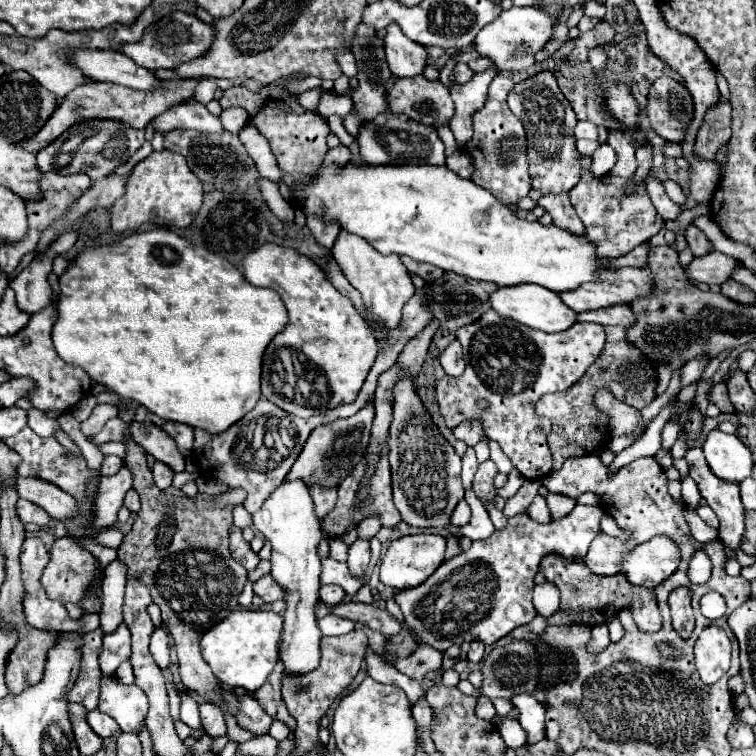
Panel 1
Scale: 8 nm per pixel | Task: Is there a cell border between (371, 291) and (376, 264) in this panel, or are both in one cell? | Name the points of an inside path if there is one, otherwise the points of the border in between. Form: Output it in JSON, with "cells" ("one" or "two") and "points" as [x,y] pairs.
{"cells":"one","points":[[371,278]]}

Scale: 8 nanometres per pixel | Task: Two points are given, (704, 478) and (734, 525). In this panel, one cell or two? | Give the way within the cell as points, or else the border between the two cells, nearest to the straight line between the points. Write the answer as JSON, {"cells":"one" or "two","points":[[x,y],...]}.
{"cells":"one","points":[[736,519]]}

